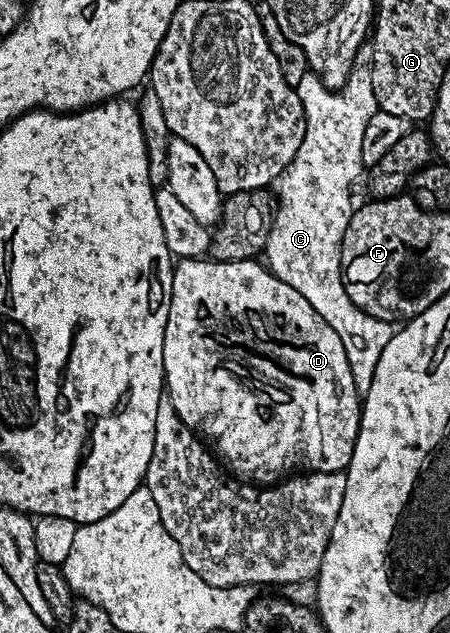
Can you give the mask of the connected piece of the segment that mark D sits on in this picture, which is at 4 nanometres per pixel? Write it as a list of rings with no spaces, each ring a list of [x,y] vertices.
[[[202,257],[182,259],[174,266],[171,309],[167,313],[167,325],[163,333],[163,382],[171,405],[183,425],[200,432],[206,440],[213,439],[212,446],[223,460],[224,466],[246,484],[277,485],[298,473],[335,473],[348,468],[361,428],[363,399],[355,389],[355,377],[351,377],[351,365],[347,361],[343,341],[339,341],[339,333],[335,333],[335,329],[331,329],[331,325],[327,325],[327,321],[323,321],[323,317],[319,317],[315,309],[311,309],[311,301],[307,301],[303,293],[295,293],[295,289],[291,289],[287,281],[279,281],[279,277],[275,277],[264,262],[244,259],[218,263],[212,258]]]

